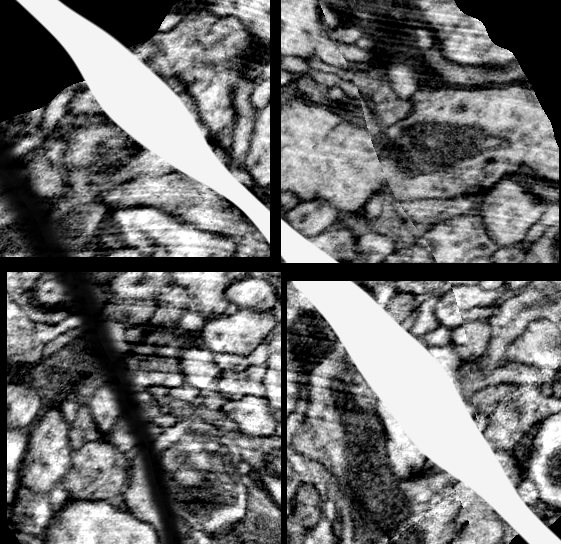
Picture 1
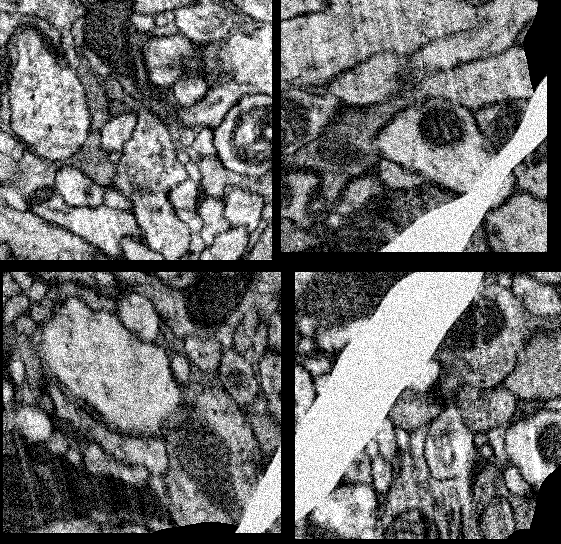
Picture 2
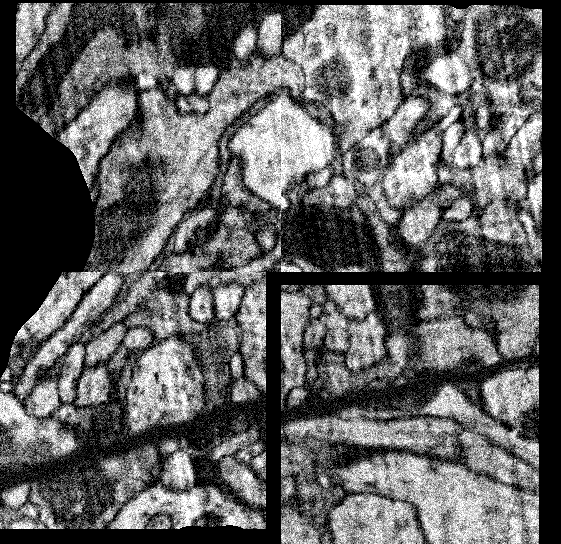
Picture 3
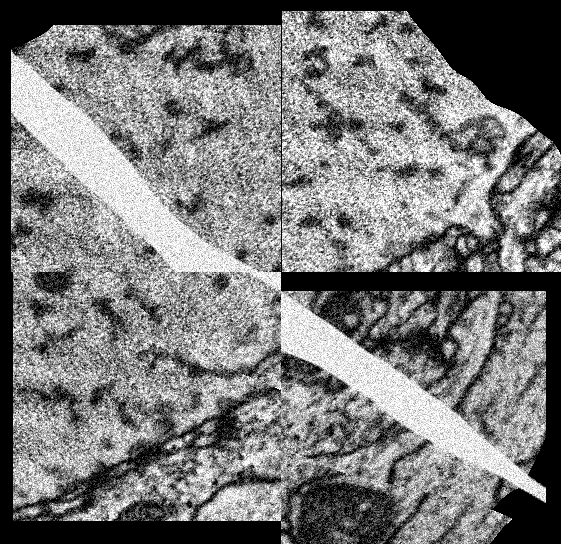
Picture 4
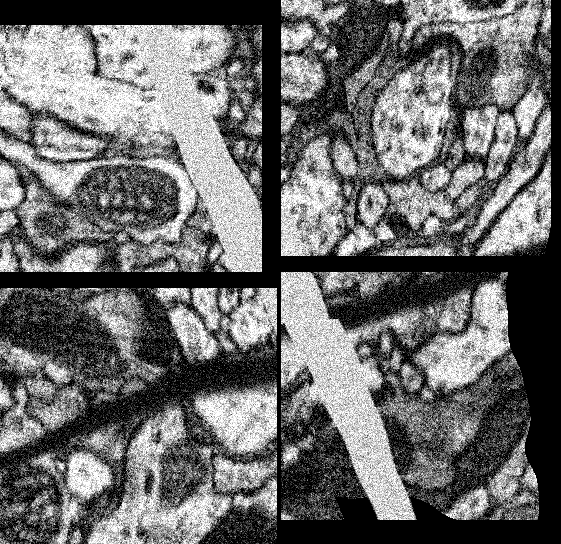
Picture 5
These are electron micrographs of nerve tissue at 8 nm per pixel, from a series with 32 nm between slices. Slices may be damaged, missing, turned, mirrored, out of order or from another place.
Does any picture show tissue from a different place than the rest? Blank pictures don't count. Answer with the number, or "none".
4

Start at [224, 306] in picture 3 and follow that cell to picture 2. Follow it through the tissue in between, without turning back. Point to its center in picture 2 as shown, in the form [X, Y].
[112, 200]

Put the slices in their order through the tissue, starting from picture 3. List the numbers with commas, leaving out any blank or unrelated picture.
3, 5, 2, 1

